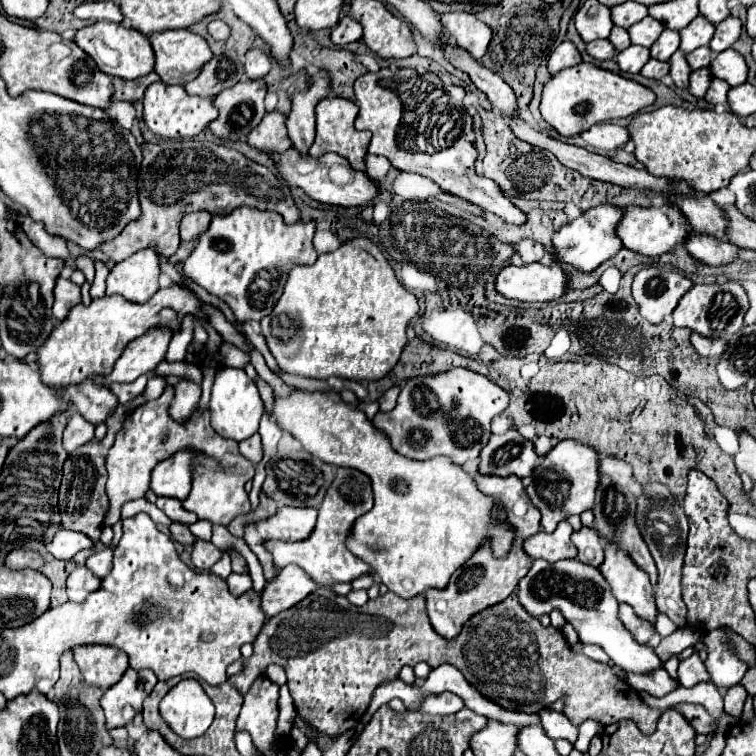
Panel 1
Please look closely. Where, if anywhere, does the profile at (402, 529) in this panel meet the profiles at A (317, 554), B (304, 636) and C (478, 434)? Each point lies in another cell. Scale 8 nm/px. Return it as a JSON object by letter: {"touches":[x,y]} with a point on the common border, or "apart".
{"A":{"touches":[361,516]},"B":{"touches":[403,597]},"C":{"touches":[410,457]}}

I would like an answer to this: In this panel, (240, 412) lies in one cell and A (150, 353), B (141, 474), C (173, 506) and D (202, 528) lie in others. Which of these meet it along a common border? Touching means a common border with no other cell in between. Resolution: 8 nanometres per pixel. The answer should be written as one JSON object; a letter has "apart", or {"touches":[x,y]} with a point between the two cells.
{"A":"apart","B":{"touches":[217,432]},"C":"apart","D":"apart"}

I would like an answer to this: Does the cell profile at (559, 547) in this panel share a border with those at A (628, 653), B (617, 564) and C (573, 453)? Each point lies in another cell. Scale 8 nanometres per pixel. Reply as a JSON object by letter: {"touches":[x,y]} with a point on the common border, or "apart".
{"A":{"touches":[553,562]},"B":"apart","C":{"touches":[555,528]}}

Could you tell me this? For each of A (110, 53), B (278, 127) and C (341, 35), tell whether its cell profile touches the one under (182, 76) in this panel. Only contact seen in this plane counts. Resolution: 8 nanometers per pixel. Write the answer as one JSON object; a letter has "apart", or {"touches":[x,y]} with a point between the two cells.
{"A":{"touches":[152,52]},"B":"apart","C":"apart"}

